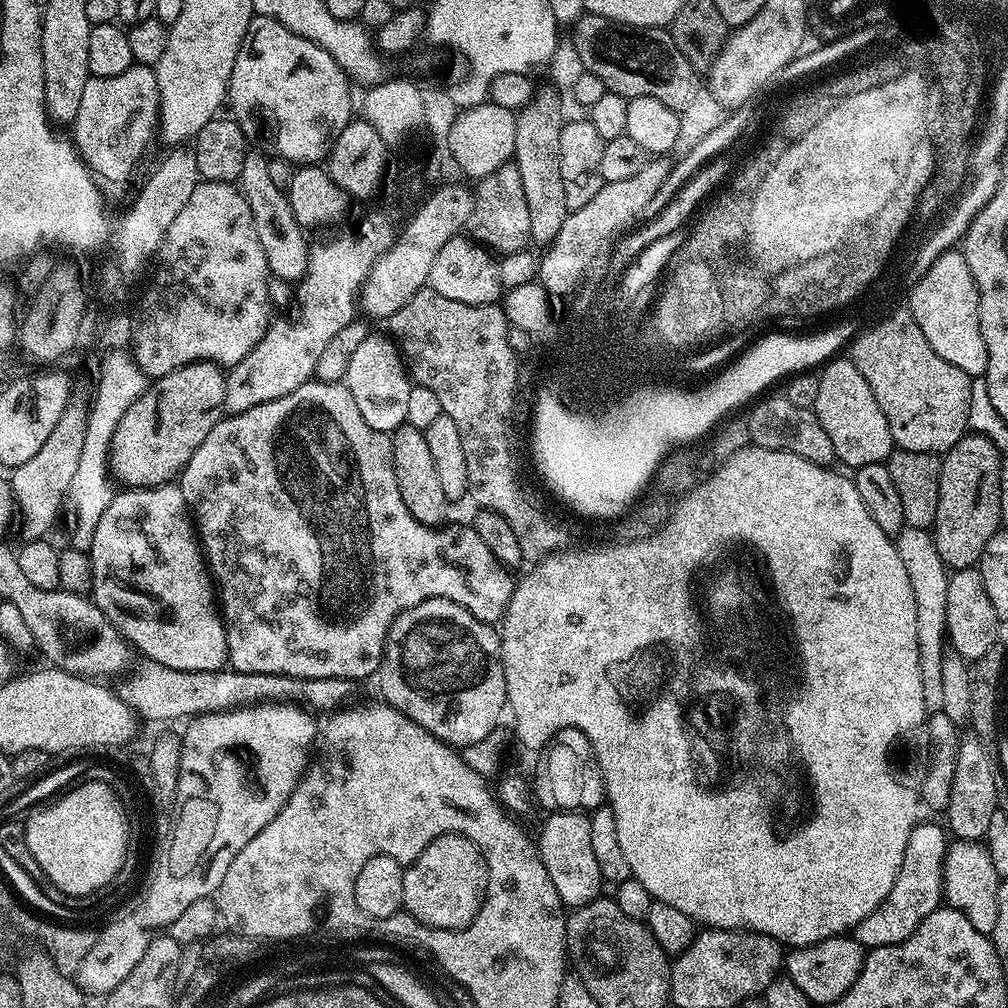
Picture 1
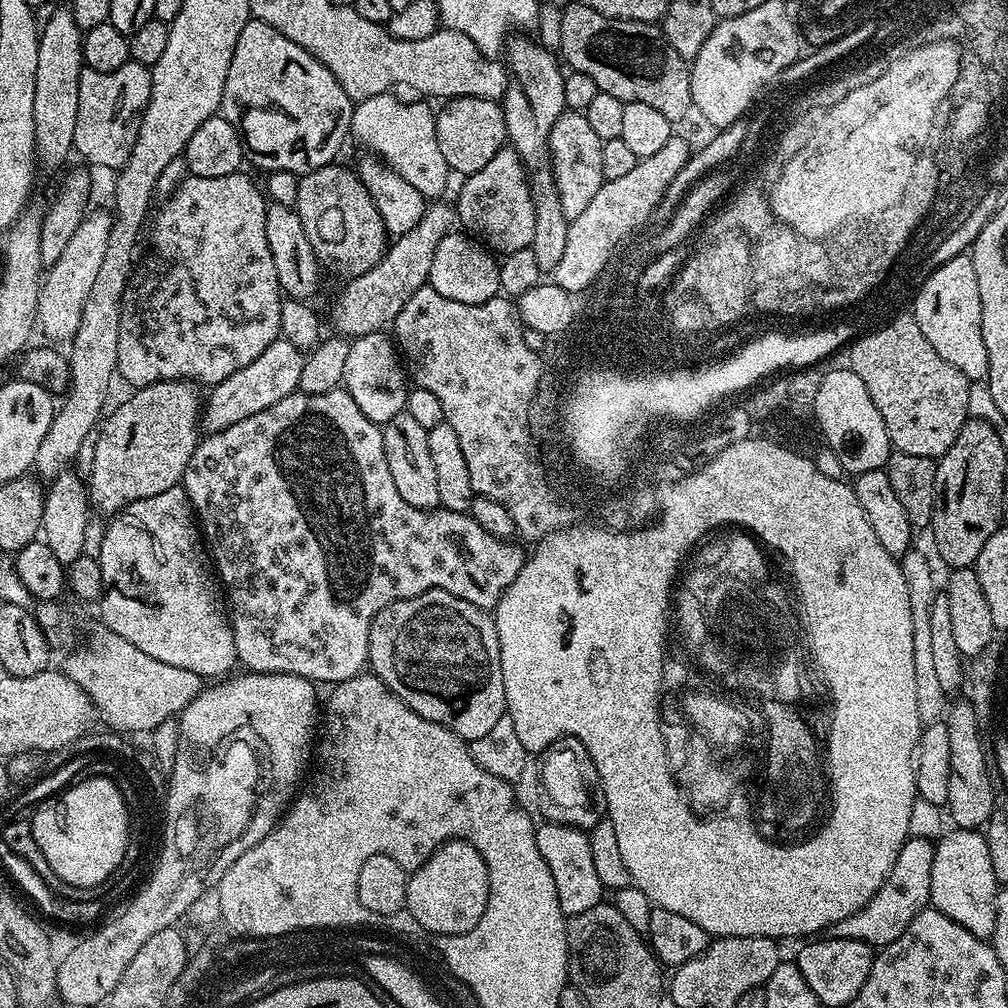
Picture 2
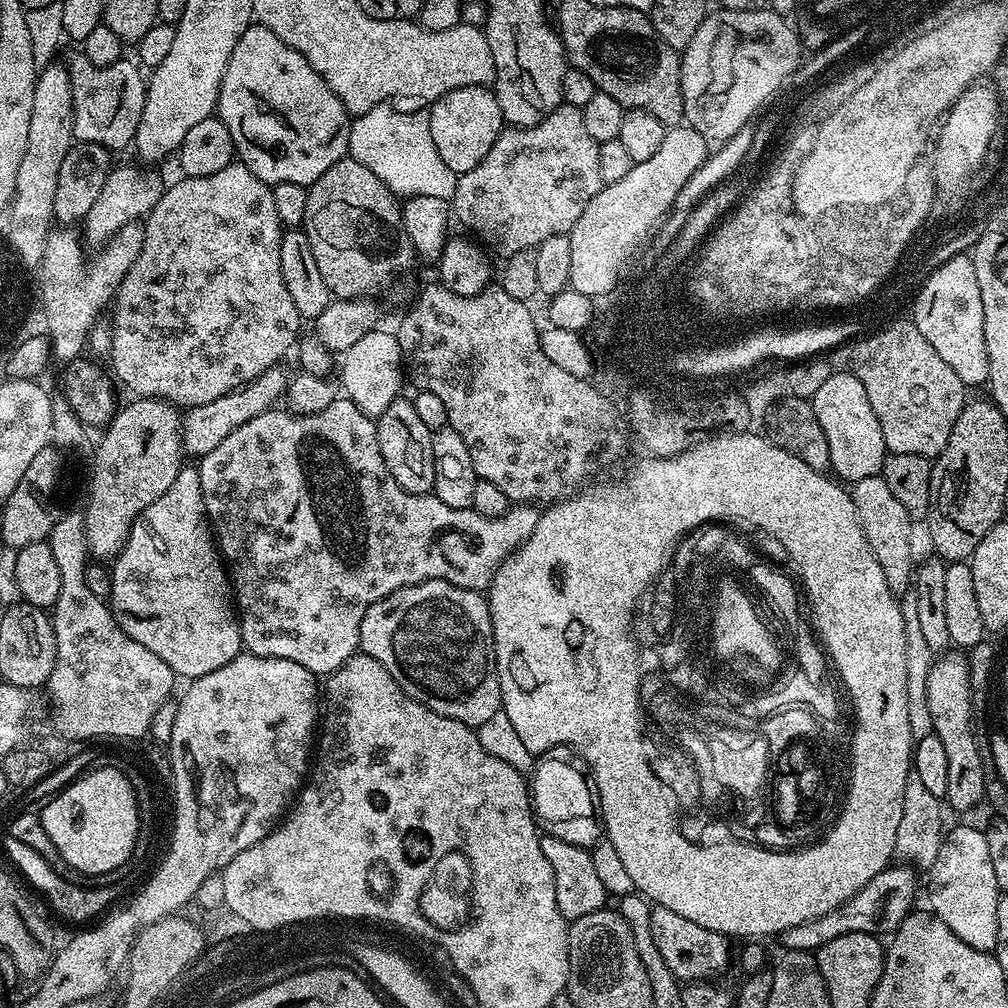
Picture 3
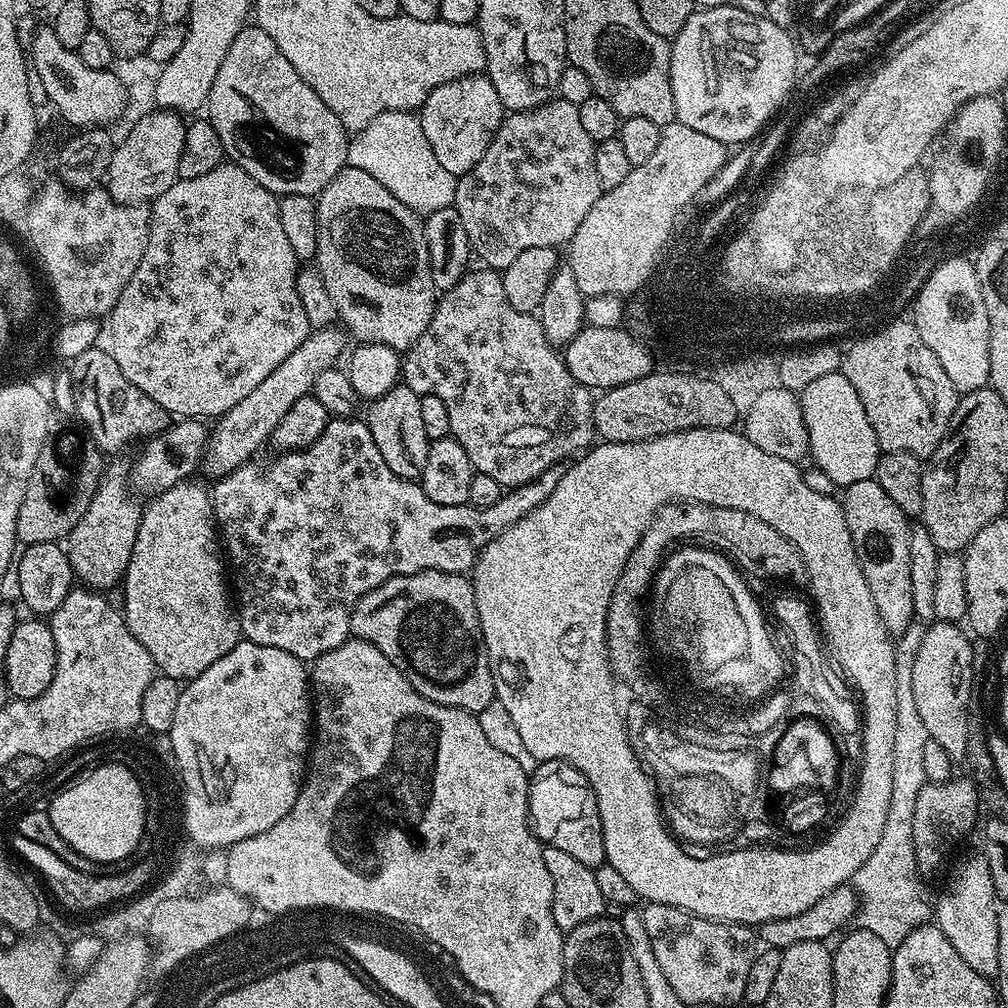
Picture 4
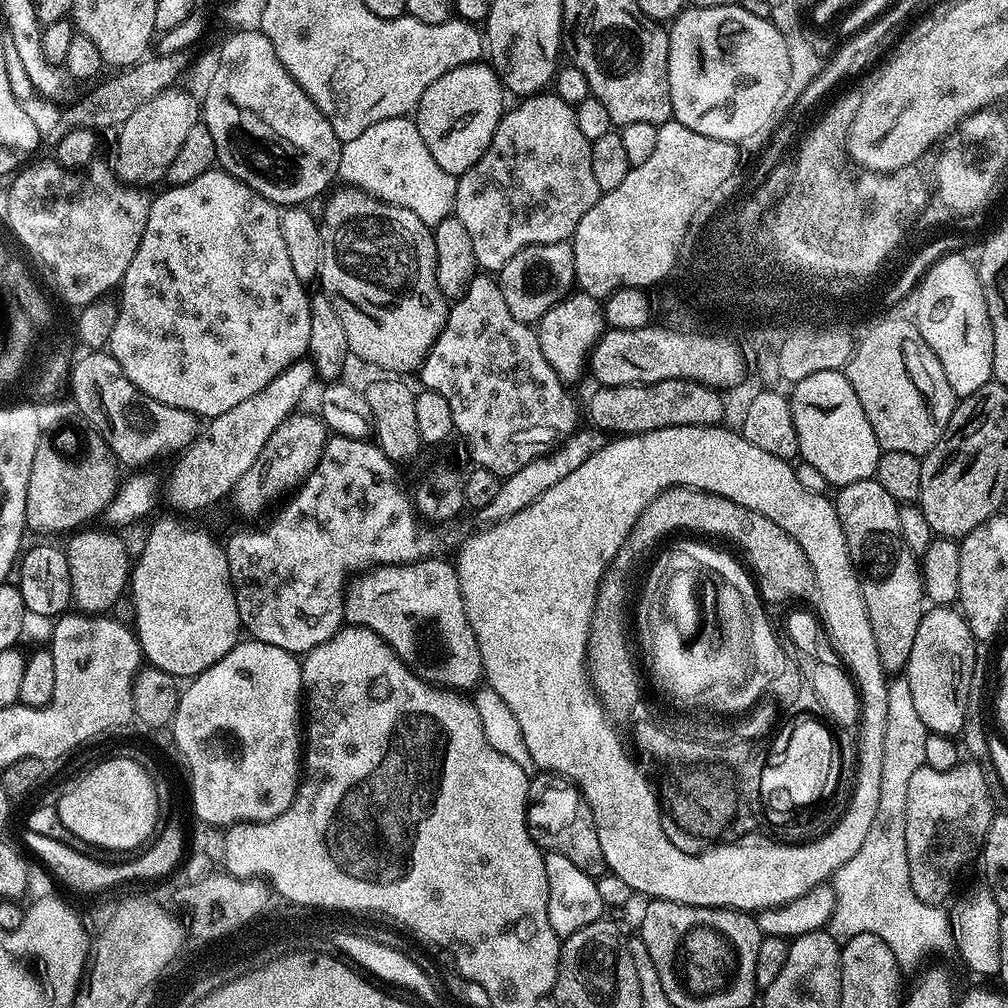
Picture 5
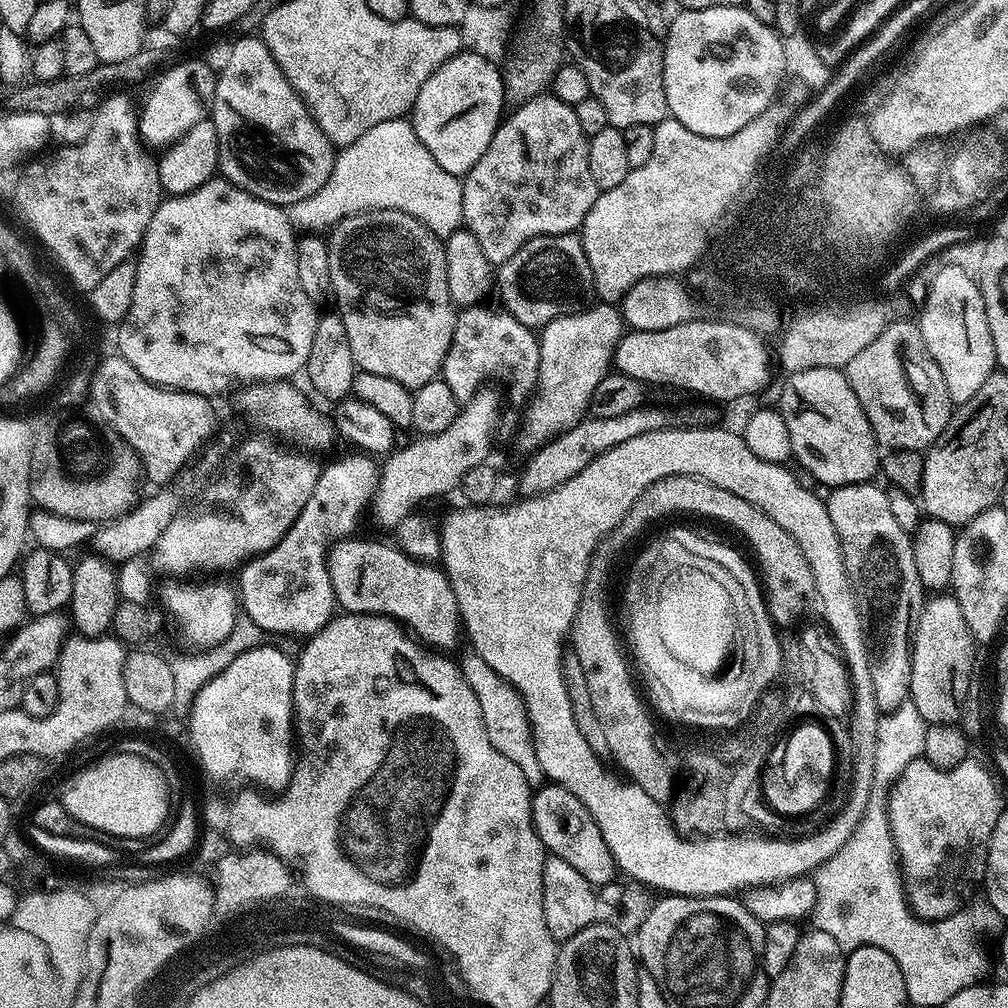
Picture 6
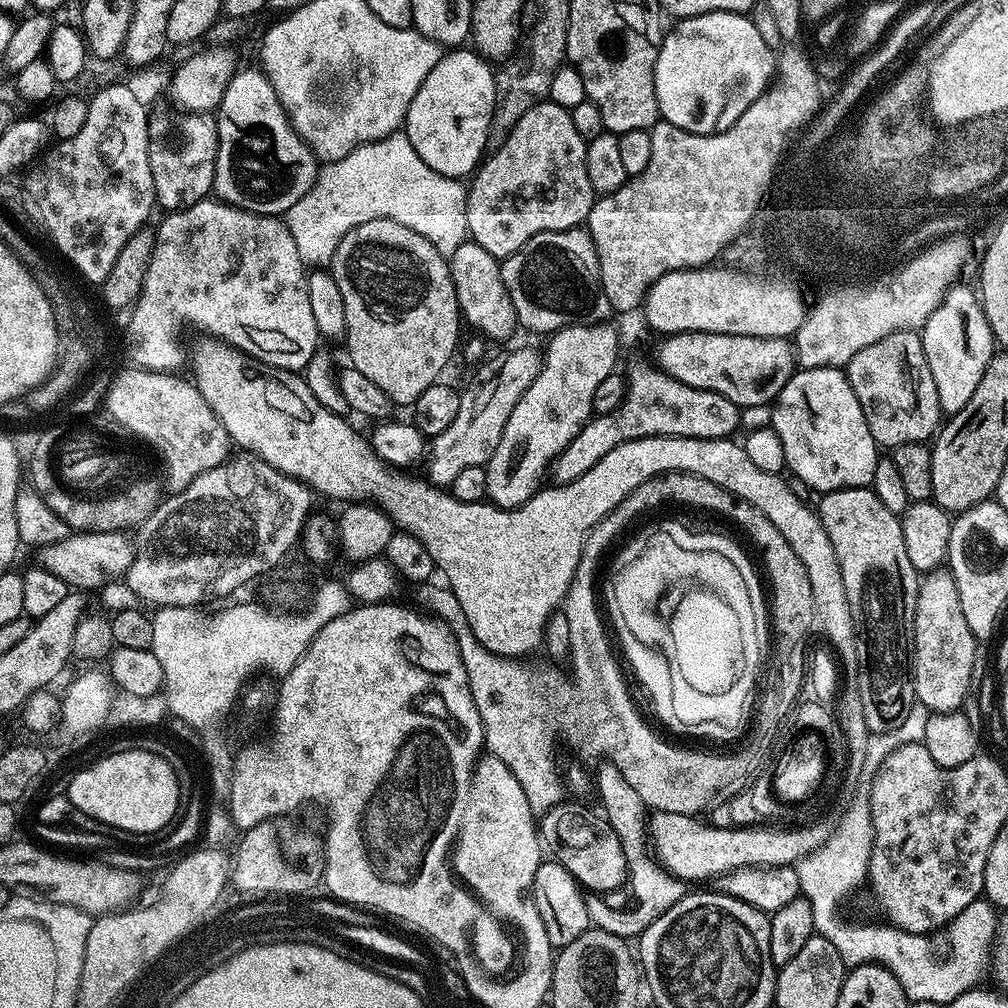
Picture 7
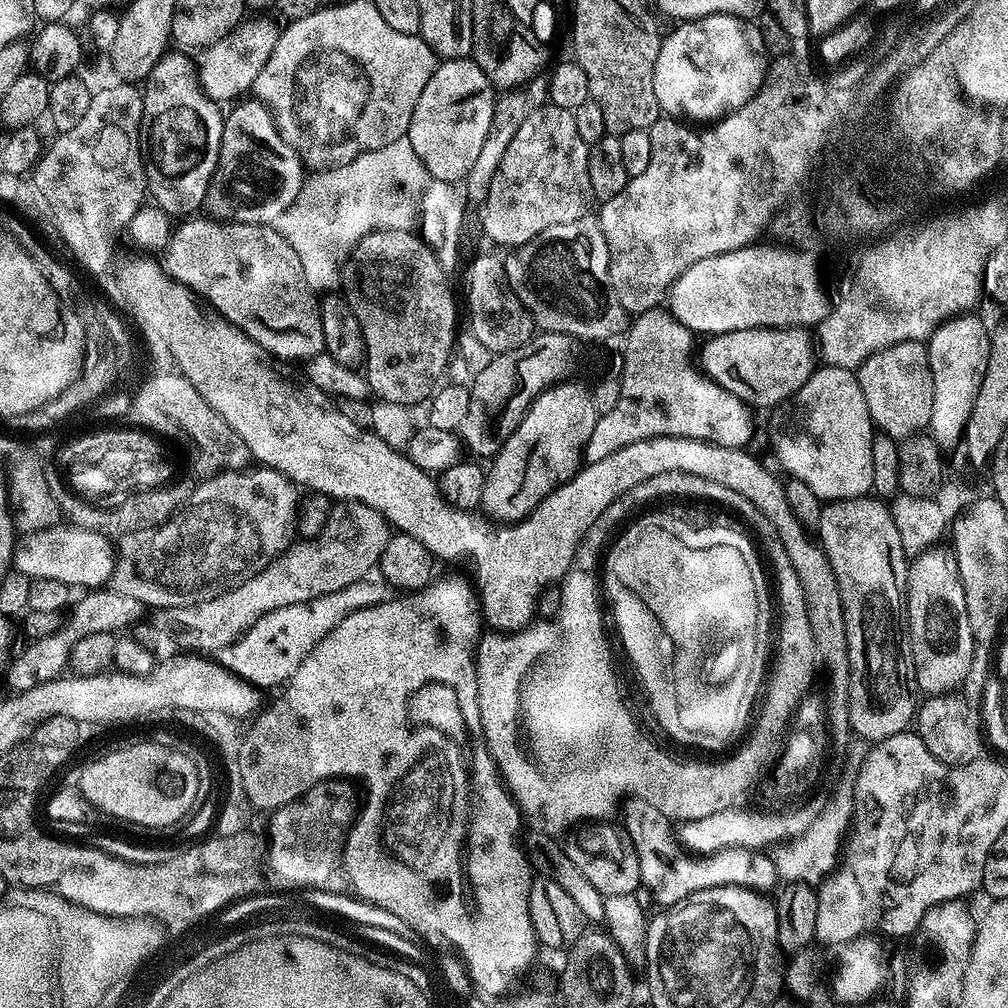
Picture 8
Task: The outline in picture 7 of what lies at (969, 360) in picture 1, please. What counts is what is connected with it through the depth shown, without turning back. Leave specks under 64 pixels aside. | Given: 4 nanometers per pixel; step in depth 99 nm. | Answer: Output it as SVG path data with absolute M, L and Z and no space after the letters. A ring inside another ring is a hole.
M960 287L949 289L938 310L930 314L922 329L926 362L930 366L930 374L934 374L940 411L944 414L962 410L962 406L970 402L974 390L978 390L978 382L982 382L982 374L986 374L986 366L994 351L994 337L984 305L973 289L971 292L968 288Z

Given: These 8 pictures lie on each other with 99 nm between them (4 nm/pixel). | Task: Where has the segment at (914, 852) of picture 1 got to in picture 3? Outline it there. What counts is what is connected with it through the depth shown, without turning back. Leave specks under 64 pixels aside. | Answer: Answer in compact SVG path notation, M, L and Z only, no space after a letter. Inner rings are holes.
M900 862L895 866L883 868L876 877L862 890L858 890L844 904L828 914L818 918L810 918L810 922L802 922L798 926L790 926L790 930L781 932L779 943L785 944L789 952L815 953L817 948L826 946L833 938L842 938L842 934L855 932L871 932L873 934L891 934L899 928L908 913L913 911L916 900L916 876L907 863ZM912 871L912 872L911 872ZM885 932L885 933L884 933Z

